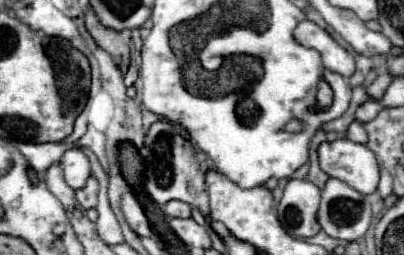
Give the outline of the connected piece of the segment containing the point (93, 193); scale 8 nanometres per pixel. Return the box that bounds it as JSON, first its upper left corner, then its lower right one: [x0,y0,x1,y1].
[76,175,98,209]

